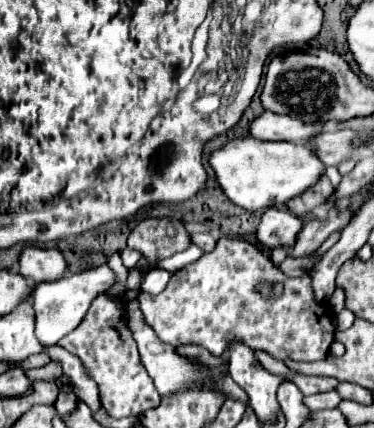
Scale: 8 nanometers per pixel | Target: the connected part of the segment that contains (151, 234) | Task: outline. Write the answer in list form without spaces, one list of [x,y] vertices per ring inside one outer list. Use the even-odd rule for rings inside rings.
[[[146,218],[130,234],[128,246],[138,250],[150,266],[186,250],[192,244],[188,230],[180,220],[172,218]]]

